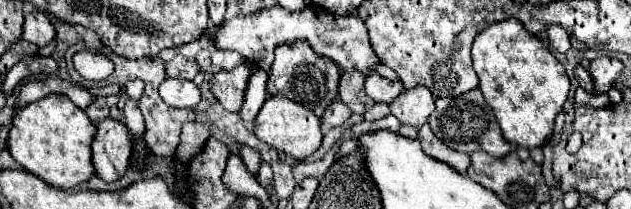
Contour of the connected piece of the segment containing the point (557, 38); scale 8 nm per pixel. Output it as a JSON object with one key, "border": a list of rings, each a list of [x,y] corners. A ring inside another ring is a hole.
{"border":[[[552,24],[548,27],[548,39],[552,43],[552,47],[560,53],[566,53],[570,49],[570,35],[568,31],[557,24]]]}

